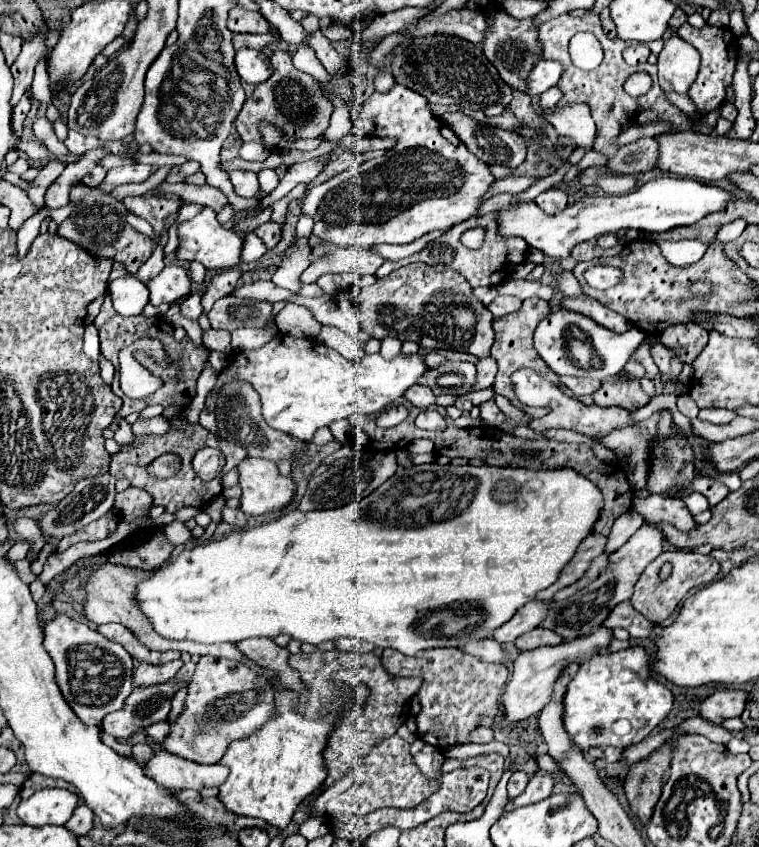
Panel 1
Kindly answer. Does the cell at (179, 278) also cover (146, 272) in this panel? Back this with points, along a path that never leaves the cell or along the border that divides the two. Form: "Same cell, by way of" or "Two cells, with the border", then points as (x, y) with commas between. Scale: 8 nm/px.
Two cells, with the border (147, 285), (151, 280), (153, 280), (153, 278), (155, 278), (155, 276), (158, 276), (163, 271), (163, 268), (165, 268), (165, 266), (168, 263)

